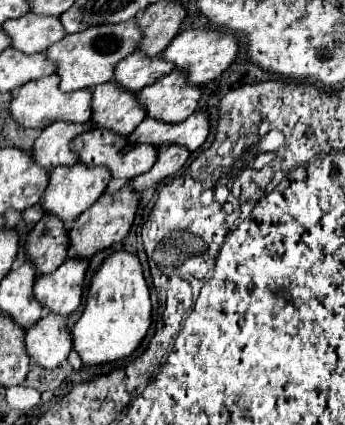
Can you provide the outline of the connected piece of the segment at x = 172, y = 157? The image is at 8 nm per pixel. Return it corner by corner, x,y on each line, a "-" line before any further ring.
162,145
158,149
158,159
156,159
154,167
148,173
142,173
142,175
130,179
128,185
138,193
152,185
158,185
166,177
172,177
186,163
188,157
190,157
190,151
182,145

